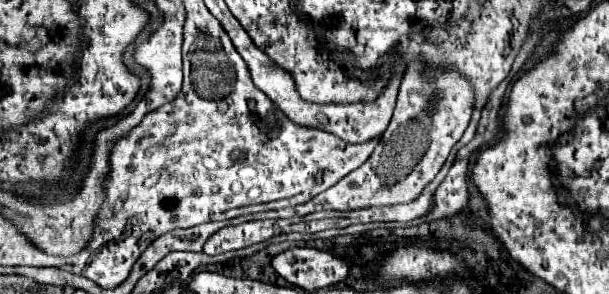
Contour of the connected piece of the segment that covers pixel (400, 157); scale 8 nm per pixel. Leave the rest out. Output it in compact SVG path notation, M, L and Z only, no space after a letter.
M411 60L397 98L397 106L389 128L381 136L379 146L371 158L355 172L341 178L331 190L316 195L307 203L295 208L283 208L273 212L247 214L245 220L286 219L323 210L357 210L369 206L393 206L415 200L421 190L435 178L445 164L451 148L463 136L471 112L473 112L473 84L455 68L443 68L437 78L427 78L427 66L421 60Z

